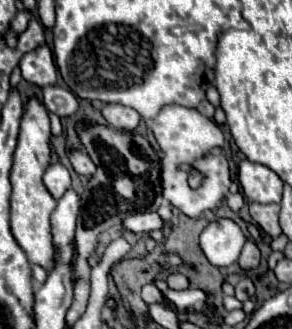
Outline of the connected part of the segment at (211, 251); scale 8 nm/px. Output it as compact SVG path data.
M230 218L212 220L200 234L200 248L214 266L230 266L238 260L246 242L242 228Z

